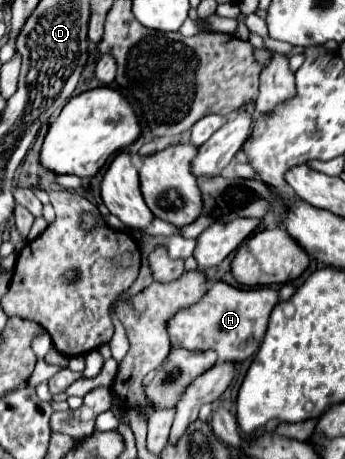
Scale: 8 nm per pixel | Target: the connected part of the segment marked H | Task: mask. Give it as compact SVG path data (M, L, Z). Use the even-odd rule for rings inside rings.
M214 282L198 304L176 314L168 322L168 334L174 348L186 350L214 350L218 360L244 362L256 354L268 326L268 316L278 304L276 288L234 288L226 282Z

